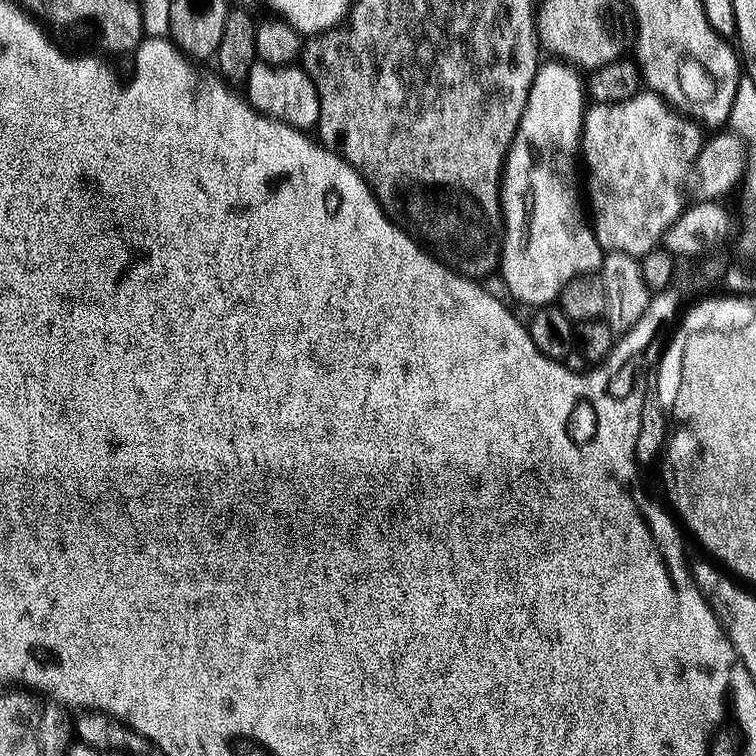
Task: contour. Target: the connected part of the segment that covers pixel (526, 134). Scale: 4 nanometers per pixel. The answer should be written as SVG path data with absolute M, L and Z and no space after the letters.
M563 62L548 63L541 67L530 90L526 114L512 143L508 161L504 163L504 183L500 186L505 233L499 275L510 286L512 300L529 304L532 310L555 305L562 290L570 286L575 276L599 273L604 267L606 255L589 223L590 216L582 199L581 181L580 184L576 181L576 164L578 168L584 139L586 84L584 80L580 81L581 73L575 67Z

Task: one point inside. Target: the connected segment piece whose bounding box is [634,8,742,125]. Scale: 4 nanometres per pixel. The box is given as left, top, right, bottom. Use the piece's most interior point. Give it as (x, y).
(724, 61)

